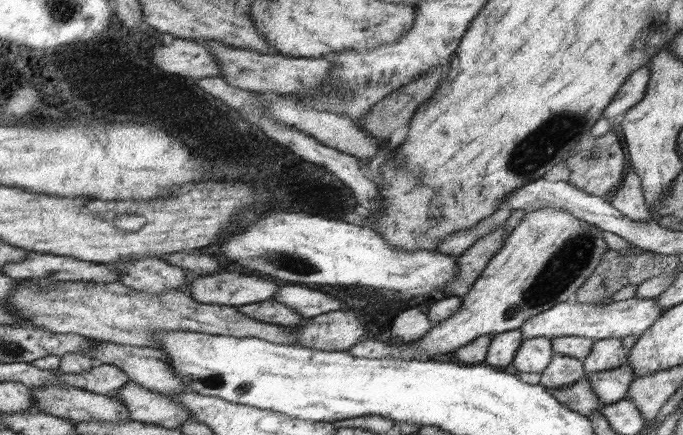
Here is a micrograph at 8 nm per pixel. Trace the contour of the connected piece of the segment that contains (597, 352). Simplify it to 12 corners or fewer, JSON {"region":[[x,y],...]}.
{"region":[[621,339],[596,340],[584,372],[614,370],[627,362]]}

